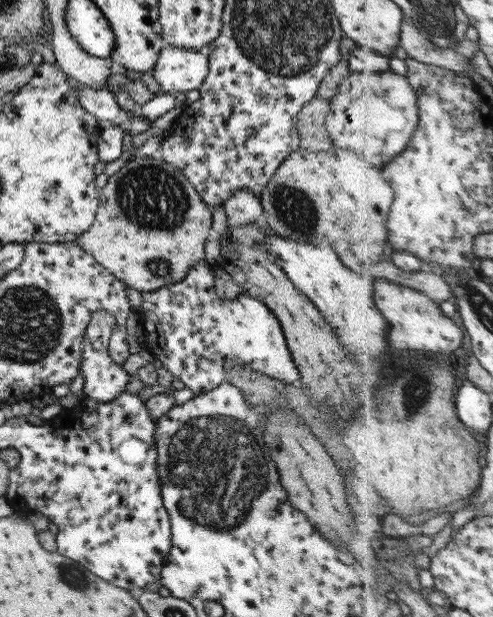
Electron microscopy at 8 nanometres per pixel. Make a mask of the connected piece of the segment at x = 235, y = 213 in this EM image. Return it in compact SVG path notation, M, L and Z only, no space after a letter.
M239 189L225 202L222 209L228 217L229 226L240 226L255 222L263 214L260 197L253 195L253 190Z

